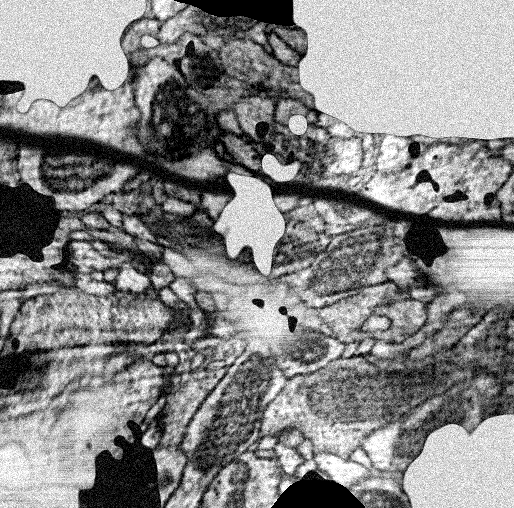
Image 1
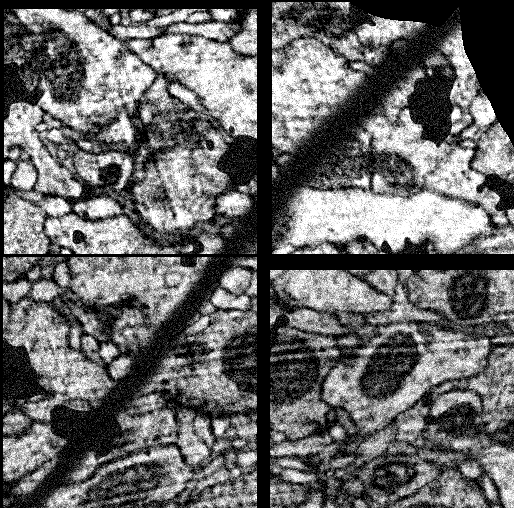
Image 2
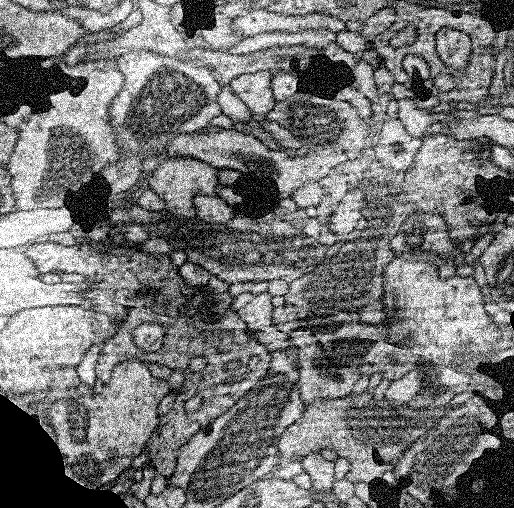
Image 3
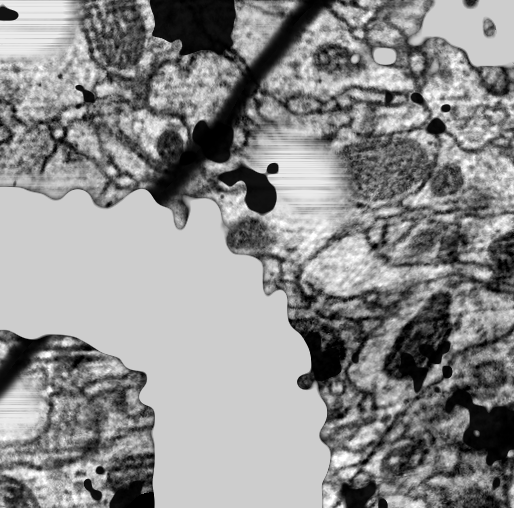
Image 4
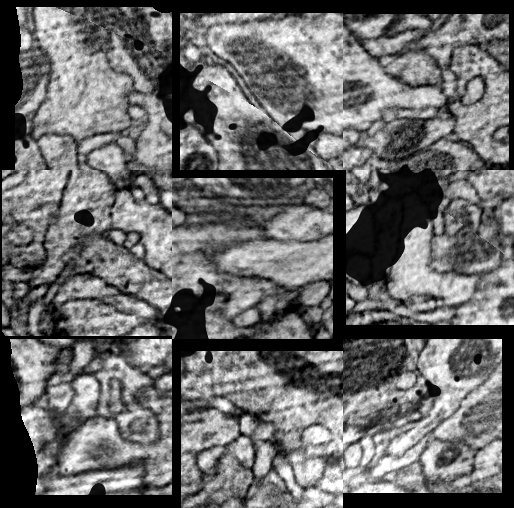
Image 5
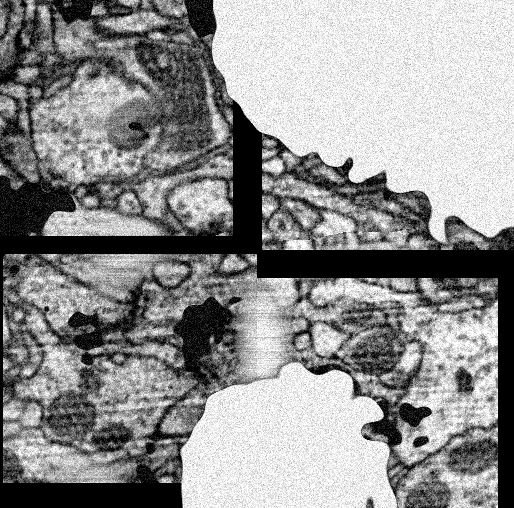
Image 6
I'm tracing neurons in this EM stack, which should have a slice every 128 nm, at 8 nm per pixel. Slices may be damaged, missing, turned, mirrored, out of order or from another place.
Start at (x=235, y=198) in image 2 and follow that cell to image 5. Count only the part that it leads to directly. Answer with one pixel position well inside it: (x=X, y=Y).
(x=319, y=199)

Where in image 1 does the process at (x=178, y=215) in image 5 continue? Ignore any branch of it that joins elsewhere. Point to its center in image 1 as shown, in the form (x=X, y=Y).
(x=178, y=207)

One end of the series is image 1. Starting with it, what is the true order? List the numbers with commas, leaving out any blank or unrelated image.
1, 3, 6, 5, 4, 2

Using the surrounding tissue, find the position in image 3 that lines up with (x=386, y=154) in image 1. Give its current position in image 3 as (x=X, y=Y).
(x=382, y=137)

